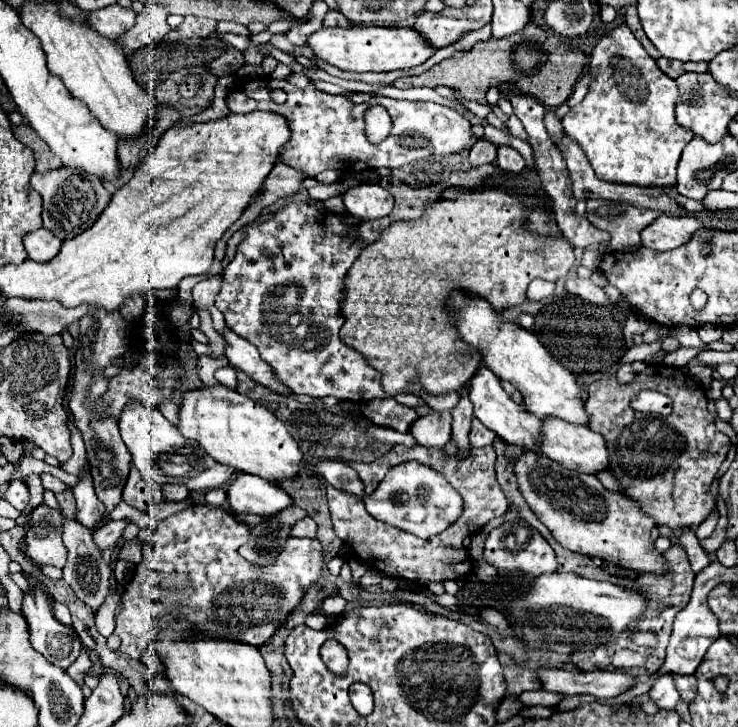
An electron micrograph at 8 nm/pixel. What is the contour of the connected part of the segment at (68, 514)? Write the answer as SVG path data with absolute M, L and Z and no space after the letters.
M67 489L63 493L57 493L55 495L57 503L59 503L59 509L63 513L65 519L75 519L75 513L77 513L77 507L75 507L75 499L73 499L73 493Z

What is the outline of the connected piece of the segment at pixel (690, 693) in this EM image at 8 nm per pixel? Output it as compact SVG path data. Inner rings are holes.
M673 675L673 681L675 681L675 687L681 695L681 699L685 703L691 703L695 699L695 693L697 693L697 679L691 675L691 677L683 677L683 675Z

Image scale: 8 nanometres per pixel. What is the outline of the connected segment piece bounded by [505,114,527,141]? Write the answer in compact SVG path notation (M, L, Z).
M511 115L511 117L508 118L508 120L505 122L509 132L522 140L527 140L527 133L519 120L518 117L515 117L516 115Z

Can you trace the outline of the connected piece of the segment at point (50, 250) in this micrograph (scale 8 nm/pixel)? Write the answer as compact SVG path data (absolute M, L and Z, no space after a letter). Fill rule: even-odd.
M37 229L27 233L23 237L23 243L25 243L25 251L29 253L29 259L39 263L51 261L61 249L61 239L57 239L49 229Z

